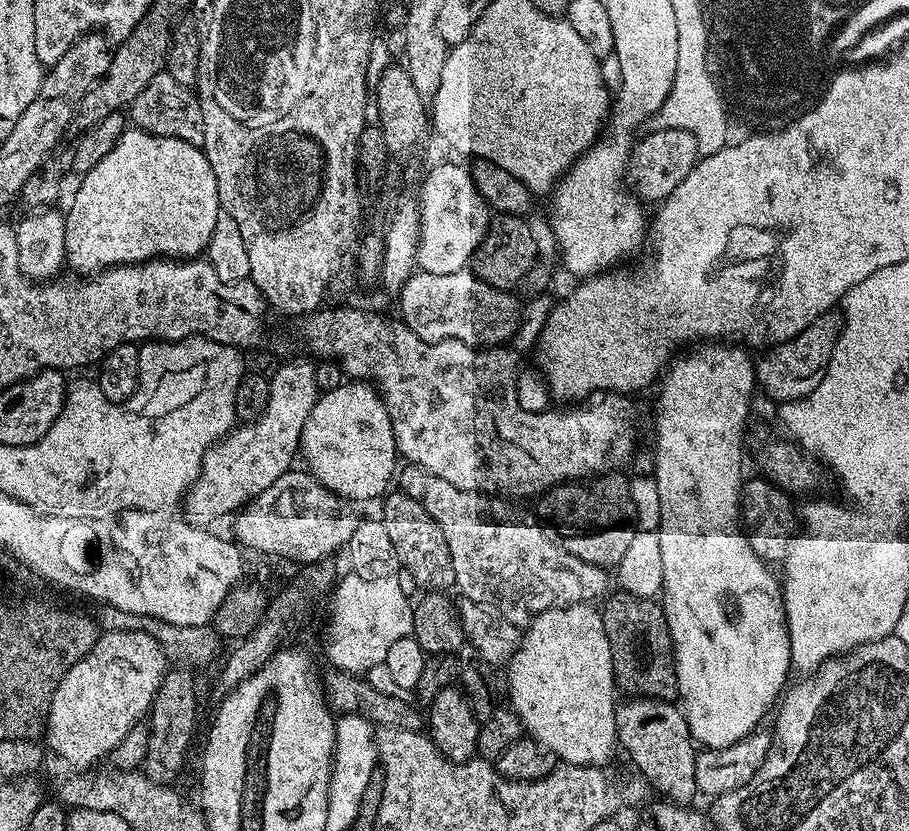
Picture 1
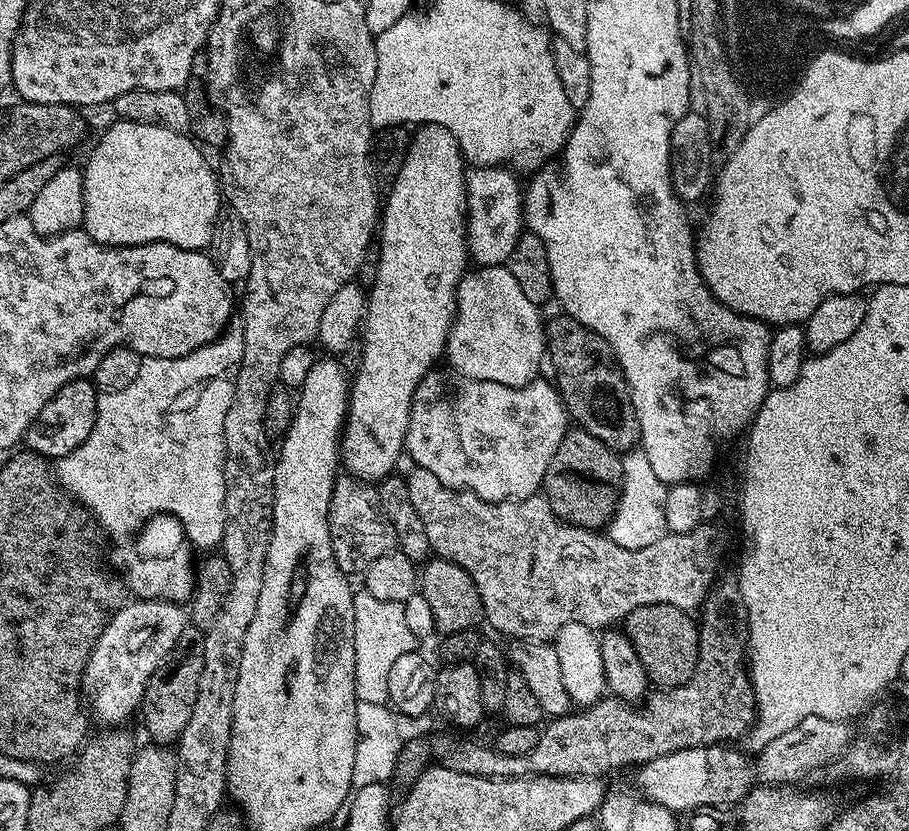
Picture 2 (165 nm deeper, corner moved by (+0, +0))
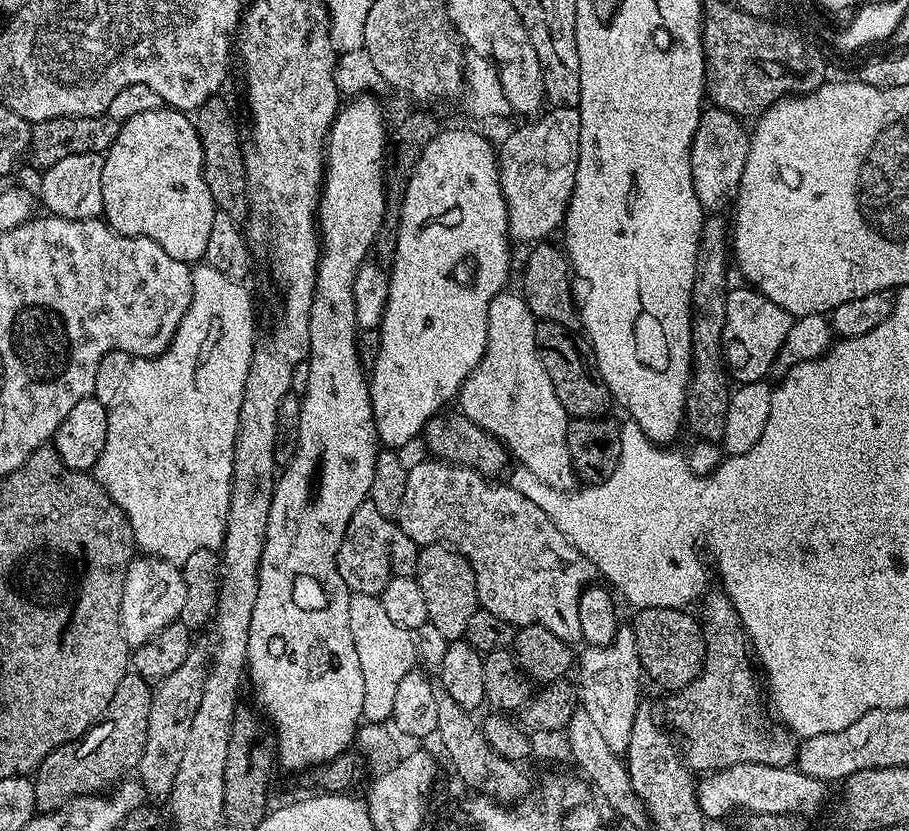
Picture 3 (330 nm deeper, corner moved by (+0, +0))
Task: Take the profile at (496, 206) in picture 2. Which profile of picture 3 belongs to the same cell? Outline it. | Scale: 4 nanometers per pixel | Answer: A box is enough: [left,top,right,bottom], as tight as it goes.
[498,107,580,245]

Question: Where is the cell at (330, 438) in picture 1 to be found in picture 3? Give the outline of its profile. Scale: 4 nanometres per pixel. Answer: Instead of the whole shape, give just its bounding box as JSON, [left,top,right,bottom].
[368,127,512,450]

